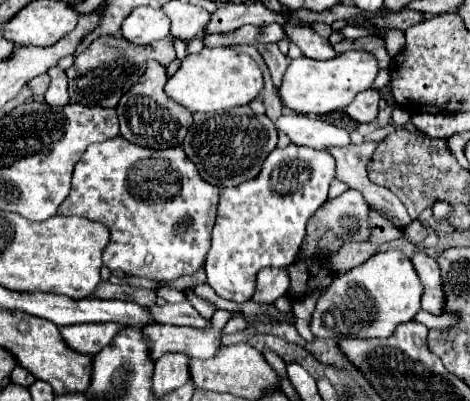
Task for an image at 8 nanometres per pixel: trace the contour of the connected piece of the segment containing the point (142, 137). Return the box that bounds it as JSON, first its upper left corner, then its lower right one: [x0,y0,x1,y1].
[118,62,192,150]

